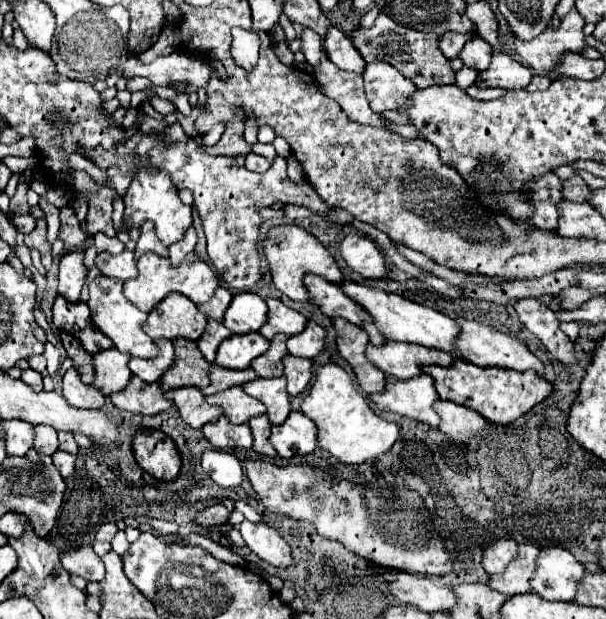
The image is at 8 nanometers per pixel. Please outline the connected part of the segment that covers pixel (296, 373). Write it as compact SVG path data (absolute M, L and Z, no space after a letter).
M285 355L283 357L283 365L285 365L285 379L287 379L287 391L289 395L299 395L305 391L305 387L311 381L311 369L313 369L313 361L311 359L303 359L303 357L293 357L293 355Z

